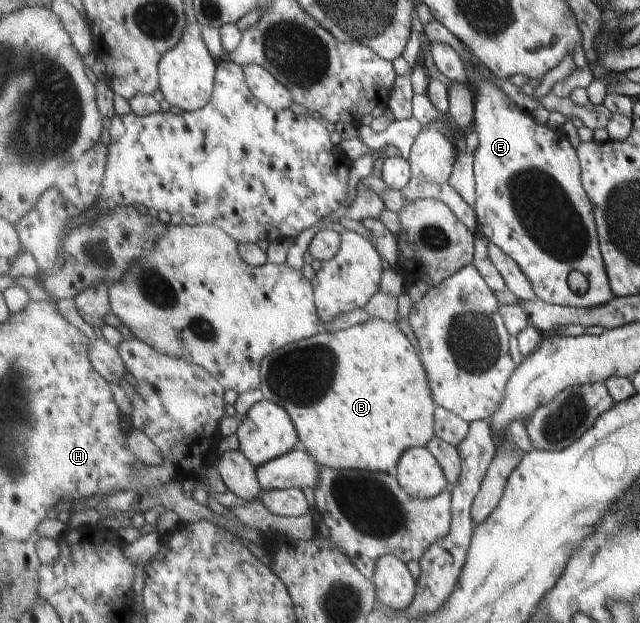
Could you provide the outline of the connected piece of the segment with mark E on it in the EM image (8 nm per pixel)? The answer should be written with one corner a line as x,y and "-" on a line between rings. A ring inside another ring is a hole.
473,54
473,64
469,68
468,80
473,80
475,87
471,87
475,93
474,108
475,120
474,126
479,134
479,149
476,151
476,160
474,163
474,172
476,175
477,196
478,200
475,206
476,216
478,217
478,226
481,235
490,241
490,243
499,246
508,256
511,256
521,268
523,272
529,276
533,288
539,299
551,305
561,307
574,307
583,309
593,309
597,306
605,306
615,298
613,286
609,282
607,275
607,266
601,251
601,242
598,232
595,208
593,202
589,198
587,190
581,179
581,162
577,149
571,146
569,138
563,134
561,129
549,128
547,124
537,122
535,117
519,108
516,102
513,102
499,86
497,86
497,77

